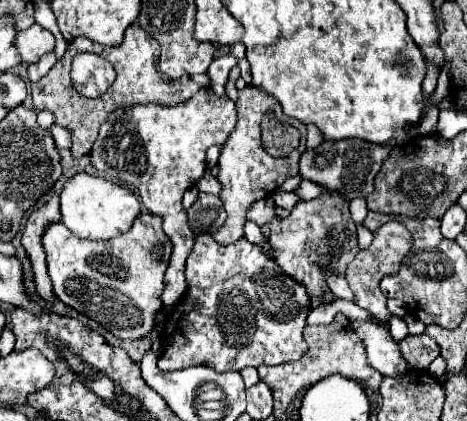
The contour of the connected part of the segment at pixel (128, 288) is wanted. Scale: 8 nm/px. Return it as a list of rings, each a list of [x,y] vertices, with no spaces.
[[[141,213],[131,231],[119,235],[111,241],[87,241],[73,235],[63,223],[53,223],[47,227],[43,235],[43,247],[47,253],[49,275],[53,281],[53,293],[69,307],[77,309],[81,315],[101,323],[119,339],[141,339],[151,333],[155,327],[155,317],[165,311],[169,313],[171,307],[165,307],[161,301],[161,293],[165,289],[165,269],[169,265],[171,255],[171,241],[161,229],[161,217],[151,213]]]

